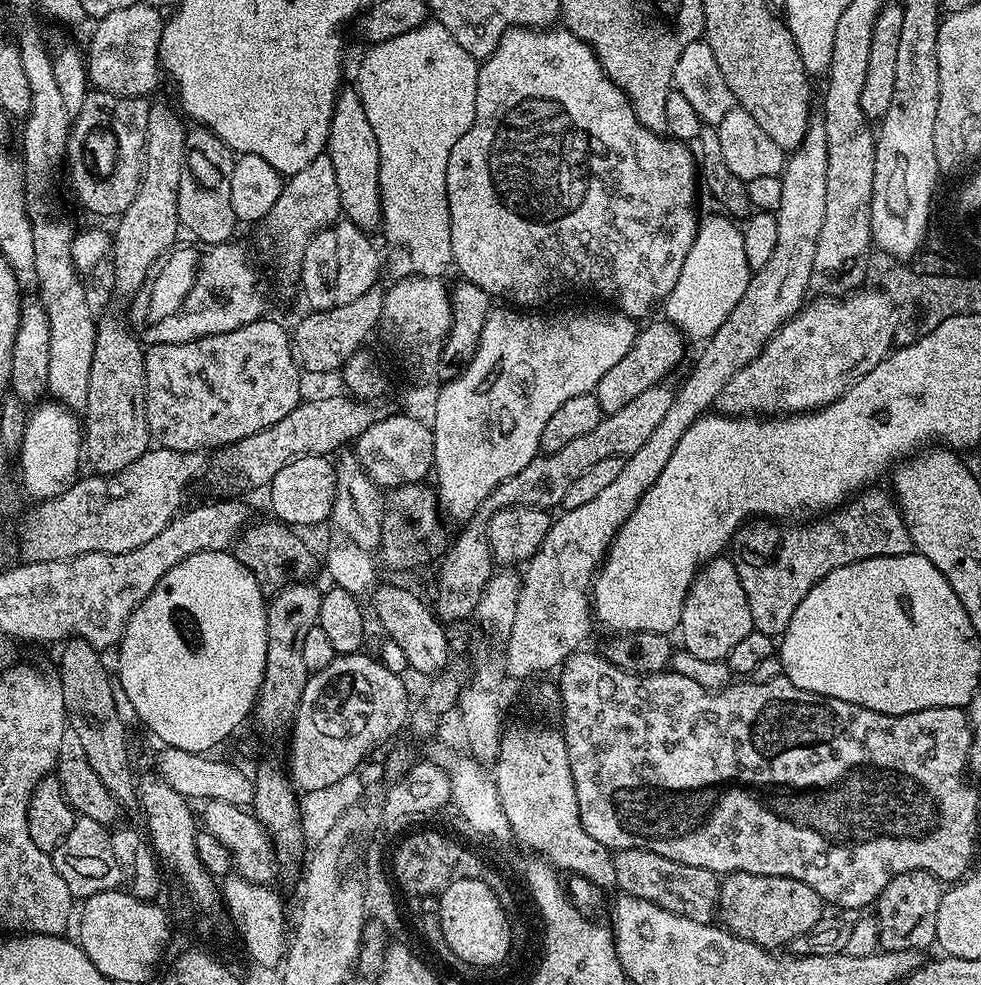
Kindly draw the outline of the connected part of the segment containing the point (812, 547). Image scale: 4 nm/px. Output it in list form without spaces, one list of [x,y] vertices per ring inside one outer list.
[[[861,491],[840,507],[813,519],[809,528],[792,528],[796,526],[773,522],[768,518],[756,518],[737,530],[730,545],[730,559],[738,570],[742,590],[746,590],[746,602],[750,602],[750,618],[755,631],[773,638],[783,636],[786,626],[790,626],[790,618],[794,618],[794,610],[798,610],[798,602],[802,602],[802,598],[806,598],[806,594],[810,594],[810,590],[814,590],[814,586],[822,582],[826,574],[866,558],[904,556],[913,551],[912,539],[899,503],[889,493],[888,497],[884,492],[872,491]]]

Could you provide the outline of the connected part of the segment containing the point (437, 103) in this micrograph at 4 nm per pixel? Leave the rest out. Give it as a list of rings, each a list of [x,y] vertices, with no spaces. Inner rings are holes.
[[[425,22],[414,30],[404,34],[398,34],[398,38],[390,38],[381,44],[371,45],[367,49],[369,52],[360,60],[360,84],[358,91],[360,101],[366,110],[366,118],[370,118],[370,126],[374,130],[374,138],[378,138],[378,158],[380,159],[380,169],[378,170],[378,182],[380,183],[380,222],[384,240],[388,243],[388,256],[386,252],[386,268],[393,272],[393,277],[431,276],[443,277],[443,272],[447,268],[453,267],[452,247],[450,246],[450,206],[448,205],[448,195],[446,194],[446,162],[450,158],[450,150],[454,150],[454,142],[470,130],[470,126],[476,117],[476,95],[478,94],[478,74],[480,73],[478,61],[446,30],[446,26],[435,22]]]

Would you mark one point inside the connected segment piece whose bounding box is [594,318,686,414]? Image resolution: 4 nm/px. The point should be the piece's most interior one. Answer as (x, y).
(658, 348)

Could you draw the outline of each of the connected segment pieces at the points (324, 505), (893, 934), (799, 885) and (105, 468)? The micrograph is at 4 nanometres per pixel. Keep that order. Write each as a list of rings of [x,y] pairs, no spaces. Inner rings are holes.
[[[303,456],[284,464],[278,474],[274,474],[266,489],[271,515],[289,526],[305,530],[311,524],[320,524],[329,519],[335,504],[336,468],[326,456]]]
[[[910,870],[892,879],[874,905],[874,915],[880,924],[880,948],[885,952],[910,950],[923,953],[924,948],[933,947],[936,944],[938,906],[945,891],[940,879],[922,870]]]
[[[729,872],[720,881],[719,919],[735,936],[746,938],[769,950],[791,945],[798,934],[806,934],[814,922],[825,915],[826,905],[806,882],[781,876],[763,876],[745,872]]]
[[[100,316],[96,325],[90,386],[82,409],[82,452],[93,473],[112,476],[130,466],[150,447],[146,422],[145,345],[116,316]]]

